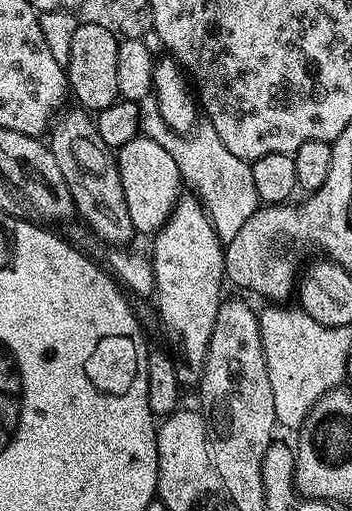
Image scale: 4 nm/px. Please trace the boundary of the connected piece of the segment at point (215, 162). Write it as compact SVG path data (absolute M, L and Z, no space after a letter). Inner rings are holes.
M150 117L150 125L146 125L142 133L147 129L150 129L150 137L153 141L160 143L160 147L164 147L164 151L172 155L177 169L181 172L183 182L193 188L191 190L195 196L201 202L205 201L206 197L210 197L210 205L204 207L218 238L224 243L234 239L237 232L240 231L238 228L238 161L240 157L232 154L232 151L224 146L220 135L216 134L216 129L207 121L199 122L189 133L182 134L167 127L162 117Z

